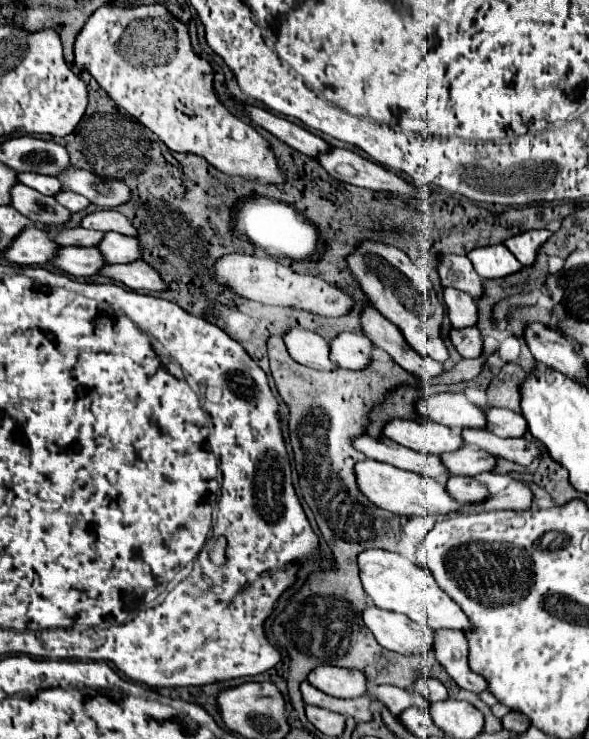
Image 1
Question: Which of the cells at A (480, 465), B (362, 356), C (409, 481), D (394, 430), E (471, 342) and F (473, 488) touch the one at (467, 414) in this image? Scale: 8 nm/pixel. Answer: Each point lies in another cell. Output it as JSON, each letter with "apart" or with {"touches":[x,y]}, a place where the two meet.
{"A":"apart","B":"apart","C":"apart","D":{"touches":[442,424]},"E":"apart","F":"apart"}

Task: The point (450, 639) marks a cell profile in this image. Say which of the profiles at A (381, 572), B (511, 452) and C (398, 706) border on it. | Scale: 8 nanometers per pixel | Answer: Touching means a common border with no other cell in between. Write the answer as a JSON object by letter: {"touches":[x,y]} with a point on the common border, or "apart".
{"A":{"touches":[451,629]},"B":"apart","C":"apart"}

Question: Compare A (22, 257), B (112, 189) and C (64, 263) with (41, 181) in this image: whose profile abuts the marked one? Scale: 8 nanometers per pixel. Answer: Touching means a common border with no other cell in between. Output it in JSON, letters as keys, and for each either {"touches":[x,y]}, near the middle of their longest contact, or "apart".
{"A":"apart","B":{"touches":[60,181]},"C":"apart"}

